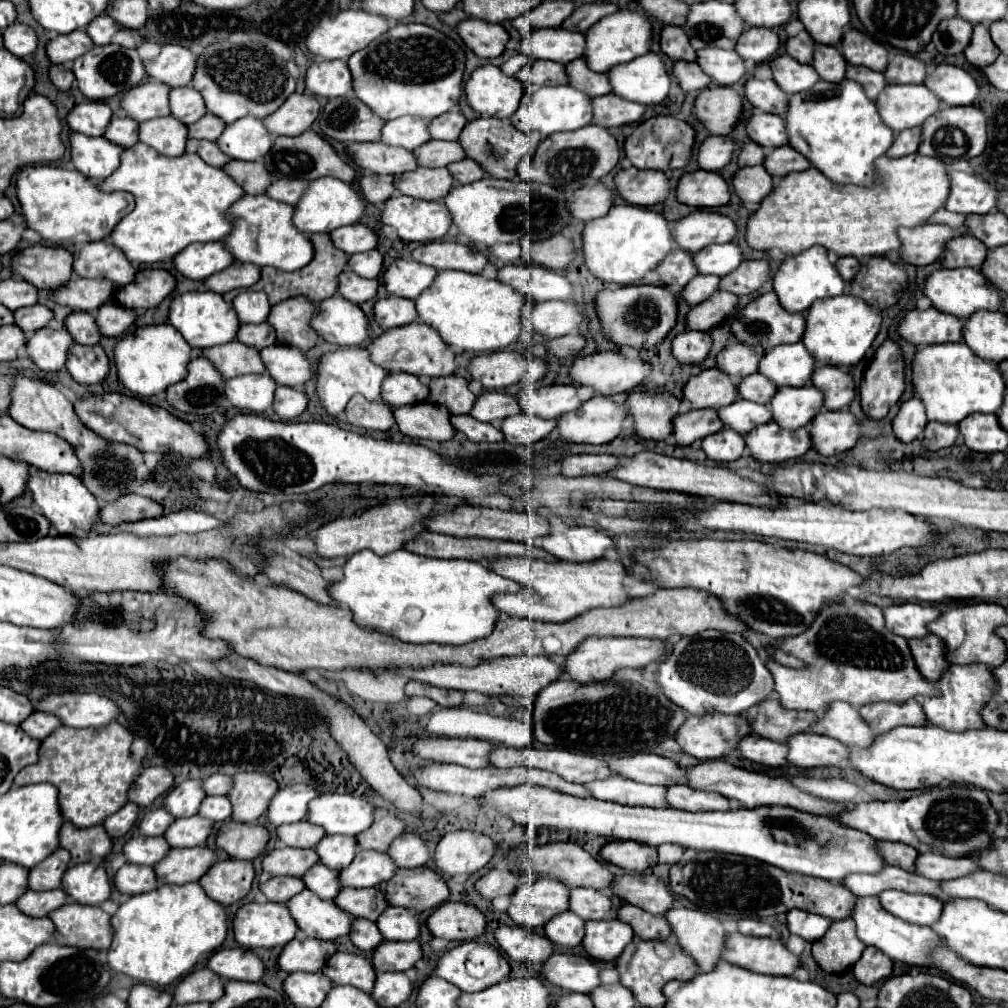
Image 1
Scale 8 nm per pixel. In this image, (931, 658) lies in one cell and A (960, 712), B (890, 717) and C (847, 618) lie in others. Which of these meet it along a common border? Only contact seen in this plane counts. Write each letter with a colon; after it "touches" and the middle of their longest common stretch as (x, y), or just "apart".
A: touches (943, 674)
B: apart
C: touches (917, 666)

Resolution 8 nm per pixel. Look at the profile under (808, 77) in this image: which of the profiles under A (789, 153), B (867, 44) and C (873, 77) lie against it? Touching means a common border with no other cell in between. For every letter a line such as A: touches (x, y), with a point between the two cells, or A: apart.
A: apart
B: apart
C: apart

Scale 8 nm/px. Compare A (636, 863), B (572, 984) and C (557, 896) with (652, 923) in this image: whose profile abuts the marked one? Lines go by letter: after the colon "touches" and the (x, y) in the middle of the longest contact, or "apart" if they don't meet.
A: apart
B: apart
C: apart

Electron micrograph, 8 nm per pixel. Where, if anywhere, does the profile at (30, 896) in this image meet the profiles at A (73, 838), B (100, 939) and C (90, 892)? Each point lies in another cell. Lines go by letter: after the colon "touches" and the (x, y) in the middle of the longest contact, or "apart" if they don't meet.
A: apart
B: touches (57, 908)
C: touches (65, 892)

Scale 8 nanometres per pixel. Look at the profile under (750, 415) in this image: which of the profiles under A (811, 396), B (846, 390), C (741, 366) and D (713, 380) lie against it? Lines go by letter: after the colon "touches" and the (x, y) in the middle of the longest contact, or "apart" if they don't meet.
A: touches (769, 412)
B: apart
C: apart
D: touches (729, 404)

